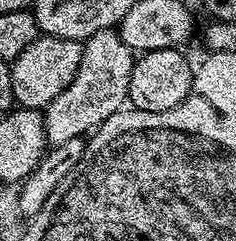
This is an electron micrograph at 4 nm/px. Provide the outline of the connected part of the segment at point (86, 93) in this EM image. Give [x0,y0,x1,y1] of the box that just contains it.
[44,30,135,147]

